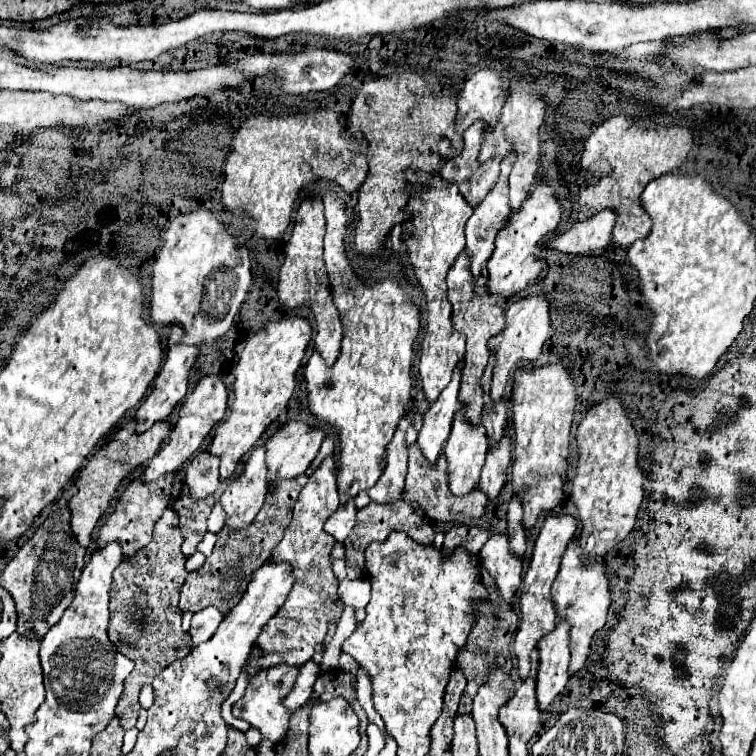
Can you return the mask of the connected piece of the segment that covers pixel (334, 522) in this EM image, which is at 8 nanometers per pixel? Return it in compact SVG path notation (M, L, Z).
M349 499L345 505L339 505L339 509L325 523L327 533L331 533L337 541L345 541L351 529L355 527L355 513L357 513L357 507L353 499Z

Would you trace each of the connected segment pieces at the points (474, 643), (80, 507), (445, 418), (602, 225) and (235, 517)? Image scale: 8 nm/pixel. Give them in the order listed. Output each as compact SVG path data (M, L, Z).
M481 569L481 581L487 585L491 597L487 603L479 605L479 613L475 613L477 625L473 625L473 629L467 637L467 645L461 649L461 653L457 657L457 667L467 677L467 689L471 689L471 693L475 693L475 689L479 689L479 685L483 685L483 677L487 675L487 665L491 665L491 661L499 661L499 665L503 665L507 669L507 673L511 671L511 667L513 667L511 641L513 641L513 633L519 625L517 611L499 597L497 585L495 585L493 577L487 573L487 569Z
M131 419L125 427L121 427L115 437L111 439L111 443L107 443L105 447L101 447L89 461L87 465L79 471L77 475L77 481L75 485L79 487L79 493L75 497L71 497L69 505L71 505L71 527L73 527L73 533L77 537L77 541L87 547L89 541L91 541L91 533L95 529L95 525L99 523L99 519L107 513L109 505L111 505L111 499L115 497L121 481L131 473L135 471L135 467L141 463L141 459L151 459L155 451L159 451L161 443L165 441L165 437L169 435L171 431L171 425L169 421L159 421L155 423L149 431L145 433L135 433L135 427L137 427L137 421Z
M463 361L455 367L451 383L441 391L441 395L433 401L433 405L425 413L425 421L419 429L417 445L421 447L423 455L431 463L435 463L435 459L443 451L443 445L451 431L453 415L459 409L457 397L459 397L459 387L461 387L461 369L463 369Z
M605 209L587 221L575 223L569 231L555 237L549 243L549 247L565 253L581 253L581 255L595 253L611 245L615 221L617 221L617 213L613 209Z
M257 445L251 451L251 457L245 461L245 469L239 477L229 479L223 495L219 497L225 513L227 525L231 529L245 529L251 525L259 513L265 493L267 493L267 449Z

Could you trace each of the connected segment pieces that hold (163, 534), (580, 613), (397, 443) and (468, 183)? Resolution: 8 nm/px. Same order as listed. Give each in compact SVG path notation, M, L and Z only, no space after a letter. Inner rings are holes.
M169 505L165 509L165 513L161 515L161 519L157 521L155 529L153 529L153 539L149 545L145 545L143 549L139 549L137 553L133 553L131 557L123 557L121 565L115 569L113 573L113 585L111 585L111 603L109 603L109 611L111 611L111 623L109 623L109 639L113 641L113 645L127 655L133 663L135 669L131 671L131 675L125 681L125 689L123 695L117 703L117 717L121 719L123 729L131 729L135 727L137 715L139 715L139 691L145 683L153 681L153 677L165 669L171 661L183 659L191 653L191 635L181 629L181 611L177 607L179 601L179 589L187 577L185 571L185 555L181 553L181 543L183 543L183 535L179 529L179 513L173 509L173 505ZM131 623L143 623L141 633L135 631L131 627Z
M573 539L569 543L565 555L563 555L559 575L557 575L555 585L551 589L557 613L571 623L571 669L569 669L569 673L575 673L583 667L583 663L589 655L591 639L593 639L595 631L605 625L607 609L609 609L609 603L611 603L611 591L609 591L609 579L607 579L605 563L603 561L587 563L587 559L583 559L579 555L577 547L579 547L577 539Z
M397 429L385 451L385 467L379 481L367 491L377 503L391 503L401 497L407 475L407 441L405 431Z
M475 121L465 133L463 149L457 157L447 161L441 169L443 179L455 181L469 205L477 207L499 177L499 157L491 157L485 163L479 163L479 145L483 139L483 121Z

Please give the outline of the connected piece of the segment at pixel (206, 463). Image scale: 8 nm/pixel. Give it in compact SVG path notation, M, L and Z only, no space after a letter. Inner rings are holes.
M209 451L197 453L187 467L185 485L195 499L213 495L219 487L219 457L211 455Z

